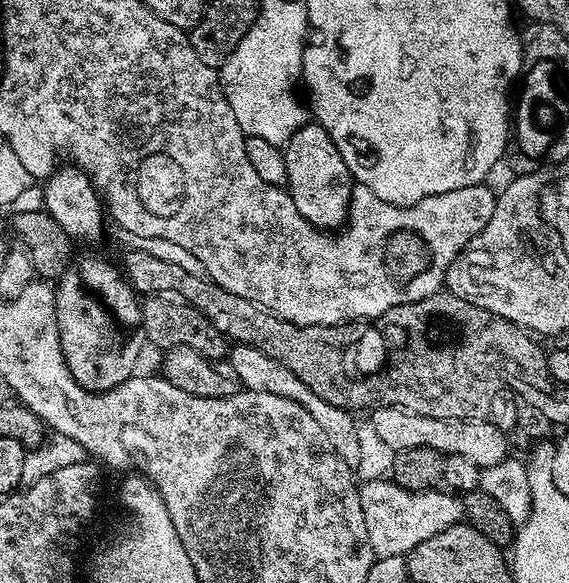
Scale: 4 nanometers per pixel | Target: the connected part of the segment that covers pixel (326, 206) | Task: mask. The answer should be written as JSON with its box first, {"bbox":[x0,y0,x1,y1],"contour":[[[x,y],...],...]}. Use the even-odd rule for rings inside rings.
{"bbox":[283,122,354,230],"contour":[[[309,122],[288,139],[283,150],[288,171],[286,191],[298,206],[298,214],[321,230],[339,229],[348,219],[354,181],[346,162],[342,162],[342,154],[338,154],[338,146],[334,146],[334,138],[321,124]]]}

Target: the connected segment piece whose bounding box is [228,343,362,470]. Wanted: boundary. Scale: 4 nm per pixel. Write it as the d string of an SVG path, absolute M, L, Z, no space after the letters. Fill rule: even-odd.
M237 343L229 349L228 361L233 366L234 372L238 374L241 385L247 391L278 394L284 398L290 398L291 401L298 402L314 418L314 422L317 422L318 426L322 426L326 436L330 438L338 452L338 456L346 462L348 468L353 470L358 468L357 465L362 460L362 444L356 424L351 417L353 415L347 409L331 406L330 402L323 401L300 378L295 377L281 363L274 362L272 358L267 358L266 354L262 354L256 347Z

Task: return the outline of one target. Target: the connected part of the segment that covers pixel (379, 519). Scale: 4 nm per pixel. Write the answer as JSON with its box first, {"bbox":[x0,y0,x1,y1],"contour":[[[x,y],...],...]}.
{"bbox":[359,478,464,557],"contour":[[[388,478],[368,480],[365,484],[363,481],[359,490],[366,534],[376,556],[407,557],[418,542],[426,542],[426,538],[434,538],[434,534],[442,534],[442,530],[461,523],[464,515],[461,497],[448,490],[411,492]]]}

